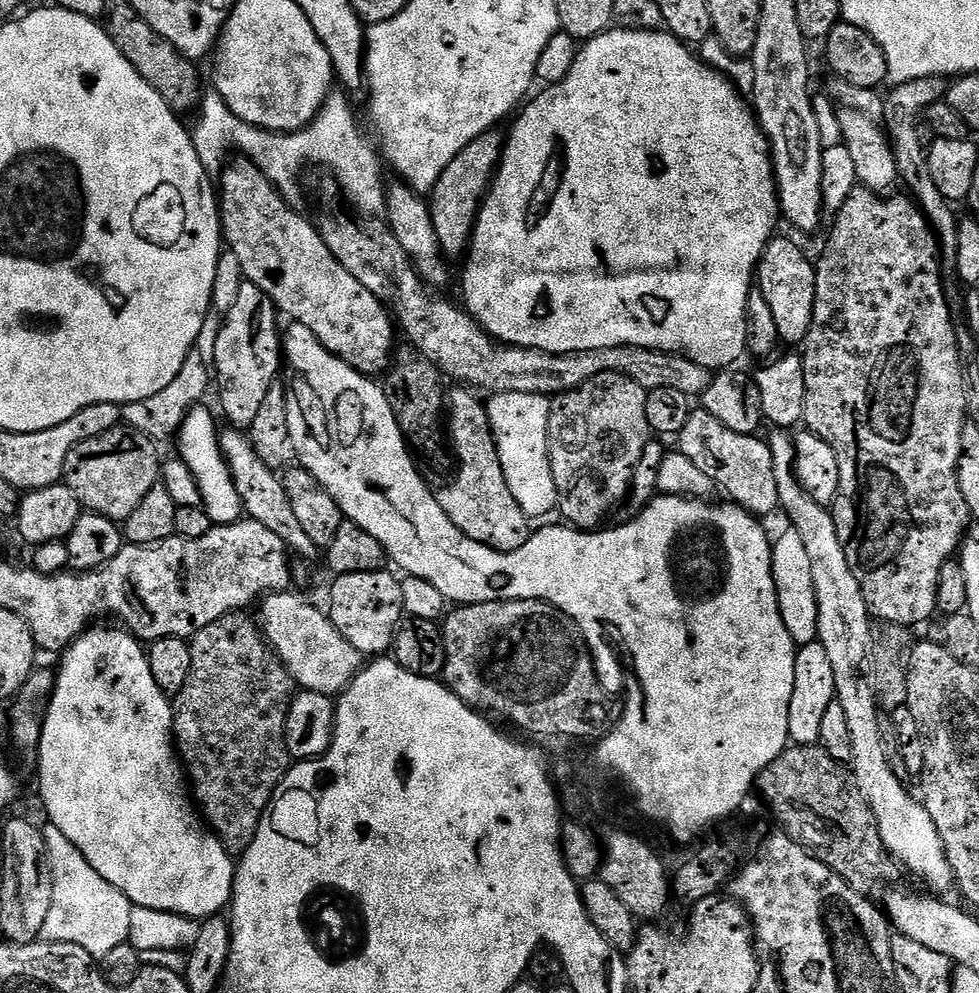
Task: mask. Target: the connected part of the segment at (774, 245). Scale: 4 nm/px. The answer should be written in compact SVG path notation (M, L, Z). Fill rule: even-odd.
M773 238L766 246L758 265L758 290L766 298L770 311L774 314L774 323L778 325L778 334L785 345L799 345L806 338L812 325L814 314L814 286L816 285L816 270L813 261L792 240Z

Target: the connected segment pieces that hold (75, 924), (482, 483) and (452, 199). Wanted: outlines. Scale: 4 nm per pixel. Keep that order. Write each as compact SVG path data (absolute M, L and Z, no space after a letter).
M48 826L43 829L43 833L48 861L52 867L54 898L50 902L50 914L46 914L46 922L42 922L40 940L49 944L73 944L89 952L93 958L103 958L116 946L127 944L130 914L134 907L132 901L126 898L126 894L122 894L122 890L106 882L106 878L102 878L102 874L98 874L98 870L94 870L90 862L86 862L82 850L78 850L78 846L74 846L74 842L70 842L70 838L62 834L62 830Z
M456 386L453 389L446 396L446 432L450 437L451 451L455 459L456 456L460 459L461 468L444 489L439 489L440 505L454 526L458 526L458 530L470 538L497 548L499 552L513 552L528 540L530 517L522 510L522 506L518 506L510 486L506 486L485 401L480 401L476 397L479 395L467 387Z
M500 130L484 132L478 138L474 138L474 142L470 142L470 146L463 148L454 158L454 162L450 162L450 166L446 166L446 170L440 172L438 182L434 182L428 200L428 209L434 222L434 234L438 236L440 251L445 257L463 257L467 253L472 243L472 232L476 229L480 205L484 203L484 198L487 196L489 188L492 187L492 177L496 175L496 169L500 167L500 160L504 157L505 143L504 132L500 133Z

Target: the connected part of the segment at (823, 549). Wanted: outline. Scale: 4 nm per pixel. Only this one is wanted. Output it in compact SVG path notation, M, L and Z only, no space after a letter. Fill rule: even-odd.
M776 430L773 433L772 437L767 437L766 443L768 451L772 454L774 482L778 490L780 508L792 519L791 527L802 538L806 554L810 554L818 602L818 641L825 648L833 666L836 683L835 703L842 706L842 711L846 713L846 722L850 725L850 771L856 785L868 800L868 805L874 810L880 837L886 850L892 853L893 860L903 867L905 864L918 879L925 880L933 888L933 893L944 894L940 892L953 887L954 877L950 862L944 853L942 838L938 838L938 830L930 814L926 814L923 803L913 793L912 797L904 789L903 782L896 777L896 772L888 761L888 752L884 749L884 736L880 733L881 709L878 707L877 693L870 683L873 621L870 619L862 590L858 586L858 578L854 578L848 565L844 553L845 541L836 533L837 517L825 505L814 502L814 498L807 496L802 485L796 481L796 445L793 437L784 430Z

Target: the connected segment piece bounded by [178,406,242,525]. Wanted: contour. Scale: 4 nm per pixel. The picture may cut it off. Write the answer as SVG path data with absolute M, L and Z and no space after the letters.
M193 407L186 414L178 433L178 441L180 440L178 456L186 462L186 466L190 468L190 474L194 474L198 482L201 505L213 525L233 524L242 516L240 495L236 492L228 463L220 454L220 432L218 427L216 428L216 420L212 417L211 410L204 407Z

